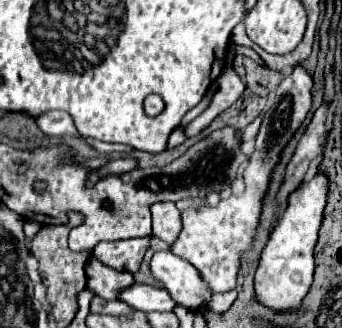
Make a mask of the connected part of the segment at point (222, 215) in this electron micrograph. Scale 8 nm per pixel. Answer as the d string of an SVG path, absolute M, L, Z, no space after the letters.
M297 65L279 85L279 91L275 93L273 105L263 117L261 131L257 135L255 153L249 159L249 165L245 169L245 191L241 195L233 195L229 199L219 201L217 207L201 207L201 209L189 209L181 213L183 229L173 245L173 253L189 263L199 271L199 277L205 281L211 293L225 293L235 289L235 277L239 269L239 255L251 247L259 213L261 213L261 199L267 193L269 177L273 167L279 161L279 153L291 139L291 135L297 131L297 127L305 121L309 109L311 109L311 75Z

